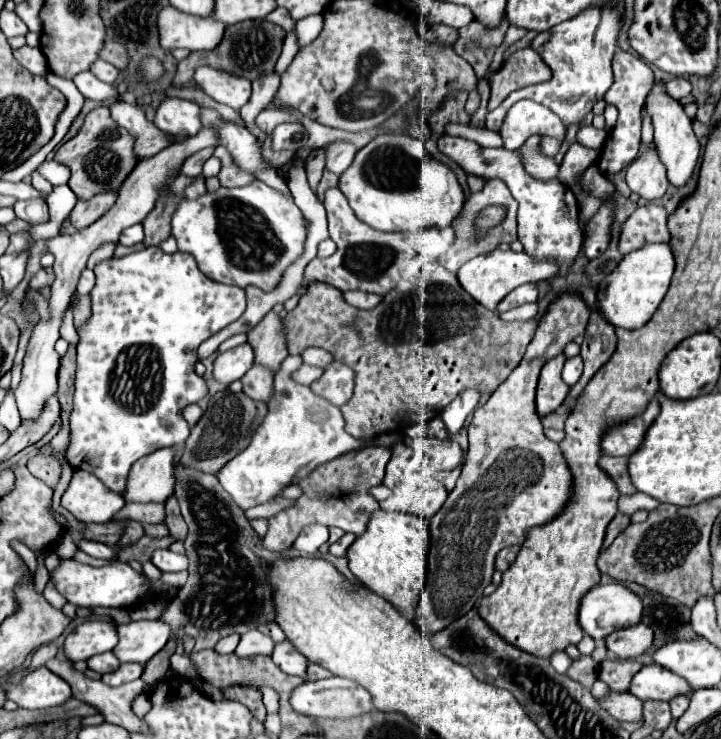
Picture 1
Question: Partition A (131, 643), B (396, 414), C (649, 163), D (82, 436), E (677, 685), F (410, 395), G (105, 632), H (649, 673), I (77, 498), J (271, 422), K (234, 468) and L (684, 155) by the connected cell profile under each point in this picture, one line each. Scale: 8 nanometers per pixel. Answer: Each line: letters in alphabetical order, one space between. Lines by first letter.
A
B F
C
D
E H
G
I
J K
L

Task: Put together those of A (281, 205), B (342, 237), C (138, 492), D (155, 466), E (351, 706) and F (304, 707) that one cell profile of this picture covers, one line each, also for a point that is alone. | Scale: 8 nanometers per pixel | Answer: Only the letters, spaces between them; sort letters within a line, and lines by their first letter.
A
B
C D
E F

